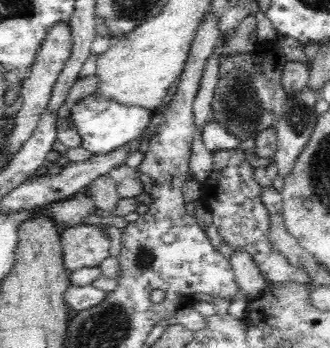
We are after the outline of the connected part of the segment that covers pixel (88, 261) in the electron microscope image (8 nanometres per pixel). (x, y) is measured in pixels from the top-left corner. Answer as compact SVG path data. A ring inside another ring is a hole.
M74 225L61 233L63 266L68 270L99 266L110 254L110 238L106 229L96 225Z

